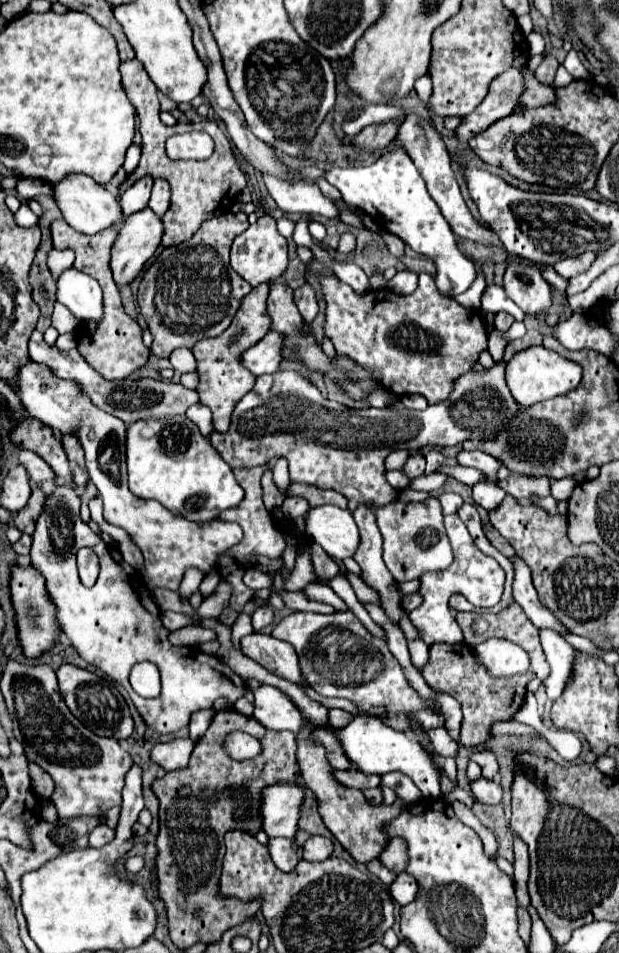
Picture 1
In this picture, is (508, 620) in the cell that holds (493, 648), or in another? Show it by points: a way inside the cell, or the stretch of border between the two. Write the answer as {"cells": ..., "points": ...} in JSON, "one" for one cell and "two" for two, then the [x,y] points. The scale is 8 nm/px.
{"cells":"two","points":[[475,648],[492,637],[512,641],[516,645],[521,645],[522,649],[529,653],[531,672]]}

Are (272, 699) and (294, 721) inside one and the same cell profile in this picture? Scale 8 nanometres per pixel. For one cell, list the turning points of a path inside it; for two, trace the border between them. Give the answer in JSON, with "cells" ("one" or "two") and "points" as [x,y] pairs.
{"cells":"one","points":[[282,712]]}

